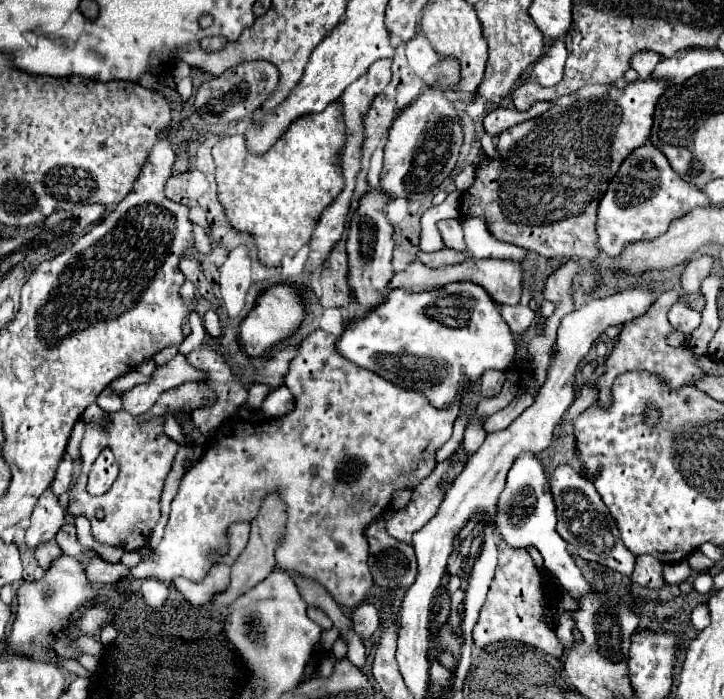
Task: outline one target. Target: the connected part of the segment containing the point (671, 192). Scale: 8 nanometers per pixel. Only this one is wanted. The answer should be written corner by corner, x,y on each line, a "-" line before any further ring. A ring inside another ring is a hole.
650,142
636,148
620,166
618,174
612,178
612,188
600,200
597,211
596,233
600,250
608,256
618,256
628,242
656,238
666,232
668,224
696,206
706,206
708,198
692,184
680,180
680,176
670,168
668,160

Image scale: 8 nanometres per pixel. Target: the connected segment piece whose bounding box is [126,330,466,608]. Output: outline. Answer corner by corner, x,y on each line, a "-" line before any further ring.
324,330
312,332
302,340
292,366
284,378
296,398
296,406
282,418
252,422
228,420
206,446
202,458
184,474
184,490
176,494
176,530
166,530
160,542
160,554
140,560
128,568
126,578
158,578
172,582
178,576
202,580
208,570
208,552
226,552
226,528
234,522
254,520
270,492
276,492
286,504
288,523
276,548
276,562
284,570
300,570
300,574
318,580
334,600
344,608
356,608
364,602
374,586
368,570
366,528
386,512
396,490
414,490
436,468
436,452
450,440
452,424
460,414
466,382
456,390
456,398
448,408
434,408
420,390
404,390
354,366
336,352
336,336

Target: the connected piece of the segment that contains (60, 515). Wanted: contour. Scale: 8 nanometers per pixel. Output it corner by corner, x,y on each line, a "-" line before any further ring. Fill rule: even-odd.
46,490
32,510
30,526
26,530
26,546
30,550
36,550
38,544
50,542
64,522
64,510
60,508
58,498

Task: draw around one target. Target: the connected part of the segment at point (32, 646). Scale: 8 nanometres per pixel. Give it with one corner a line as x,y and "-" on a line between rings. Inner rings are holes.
60,556
50,570
36,582
24,584
18,590
18,614
12,626
12,634
8,638
8,648
18,650
34,660
48,660
50,650
48,650
48,634
62,632
68,624
70,618
78,612
78,608
86,602
92,602
96,596
94,586
86,580
84,566
76,562
70,556

